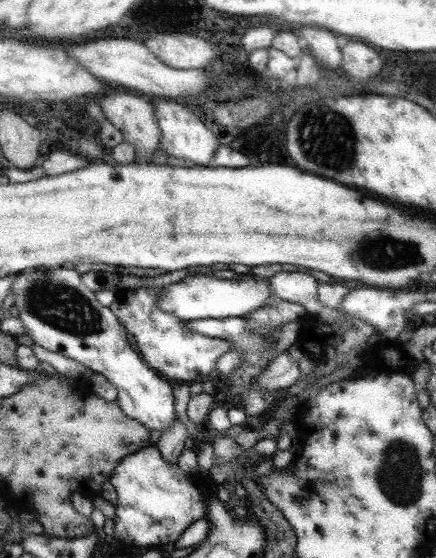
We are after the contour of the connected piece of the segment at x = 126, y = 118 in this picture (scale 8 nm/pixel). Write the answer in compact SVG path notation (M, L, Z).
M112 92L104 95L100 106L107 121L123 133L123 141L135 144L135 161L149 161L161 149L161 135L151 103L135 95Z

